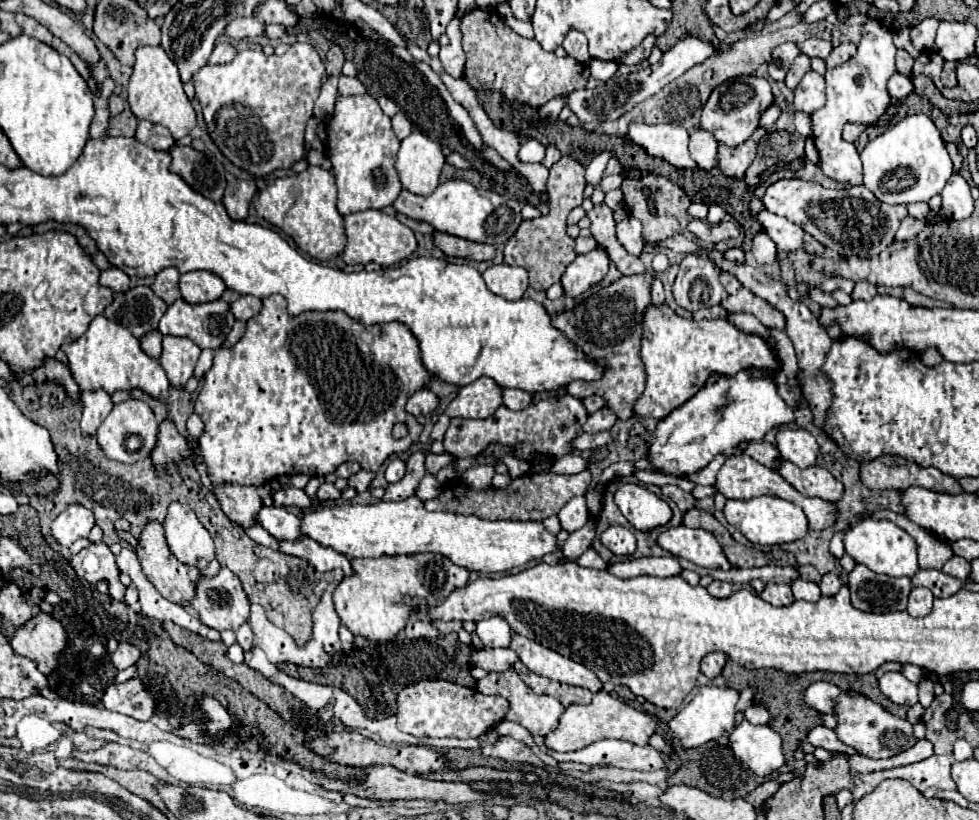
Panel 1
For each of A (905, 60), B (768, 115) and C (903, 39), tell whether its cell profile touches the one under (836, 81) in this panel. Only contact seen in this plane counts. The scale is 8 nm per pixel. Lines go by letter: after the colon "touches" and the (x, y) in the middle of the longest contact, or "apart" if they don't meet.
A: touches (894, 61)
B: apart
C: touches (892, 41)

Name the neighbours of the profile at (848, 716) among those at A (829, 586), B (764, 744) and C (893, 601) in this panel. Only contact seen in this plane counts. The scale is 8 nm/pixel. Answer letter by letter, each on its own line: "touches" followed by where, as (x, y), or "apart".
A: apart
B: apart
C: apart

